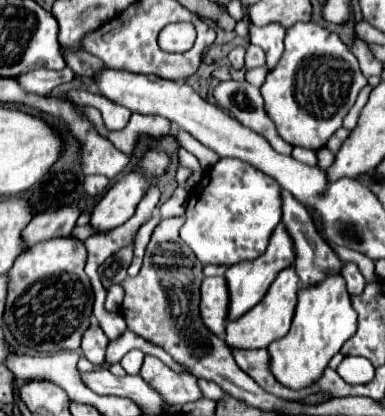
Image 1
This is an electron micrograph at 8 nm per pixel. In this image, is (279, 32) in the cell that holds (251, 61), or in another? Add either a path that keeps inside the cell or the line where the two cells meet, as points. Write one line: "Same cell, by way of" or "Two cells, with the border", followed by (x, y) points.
Two cells, with the border (251, 44), (258, 45), (265, 52), (266, 65)

